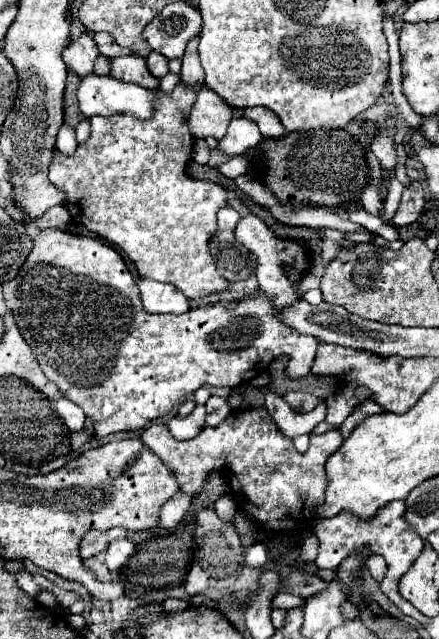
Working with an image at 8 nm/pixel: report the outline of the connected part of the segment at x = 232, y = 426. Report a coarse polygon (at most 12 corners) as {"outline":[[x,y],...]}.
{"outline":[[265,408],[177,442],[141,440],[197,494],[227,468],[239,510],[297,534],[325,494],[339,430],[297,454]]}

